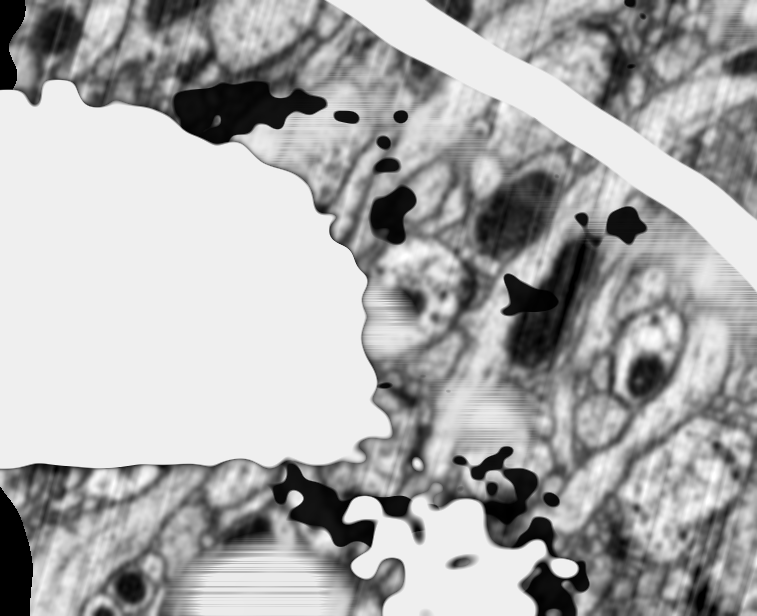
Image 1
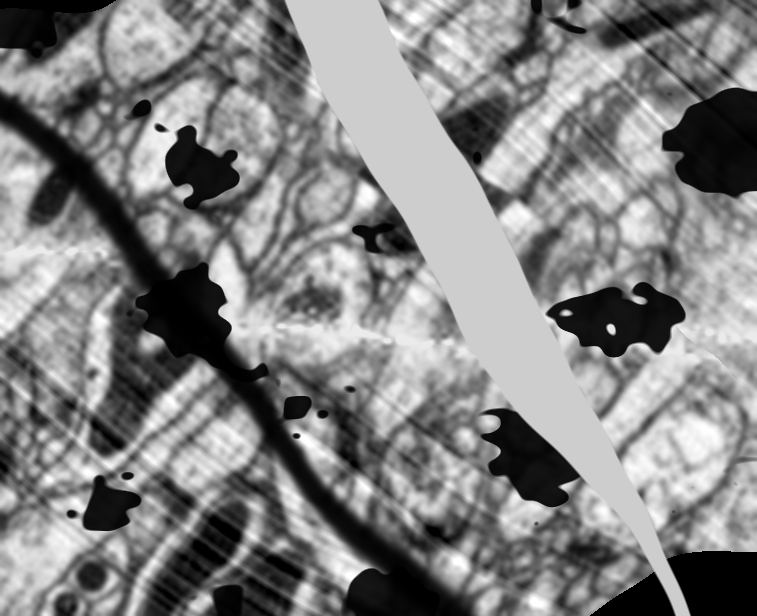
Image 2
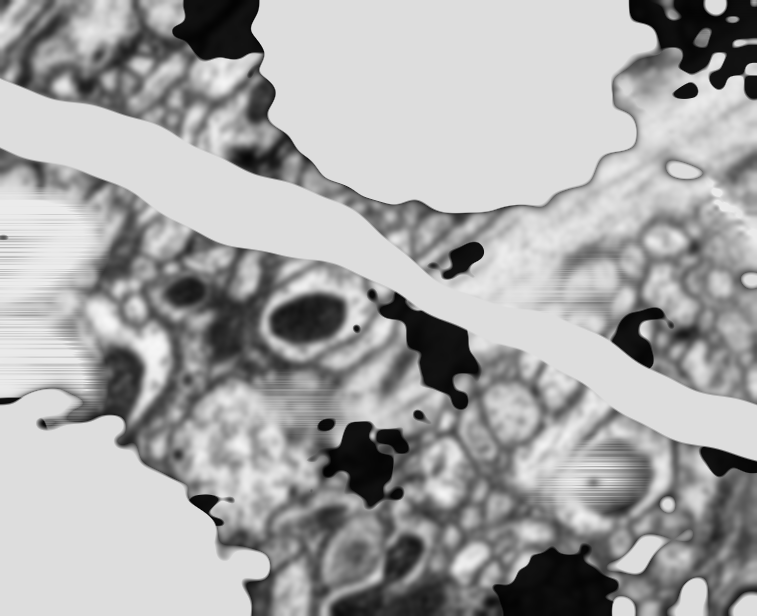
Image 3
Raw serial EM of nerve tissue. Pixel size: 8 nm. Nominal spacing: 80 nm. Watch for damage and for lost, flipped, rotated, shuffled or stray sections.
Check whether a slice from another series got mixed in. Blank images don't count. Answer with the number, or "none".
none

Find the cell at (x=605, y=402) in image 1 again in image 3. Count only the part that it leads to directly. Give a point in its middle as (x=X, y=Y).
(x=511, y=410)

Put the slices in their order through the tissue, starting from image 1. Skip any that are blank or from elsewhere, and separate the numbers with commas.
1, 2, 3

